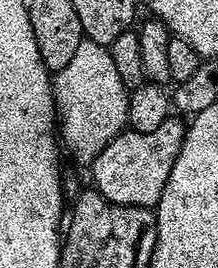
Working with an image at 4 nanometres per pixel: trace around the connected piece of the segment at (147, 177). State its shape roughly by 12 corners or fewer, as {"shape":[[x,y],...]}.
{"shape":[[184,119],[121,132],[91,165],[92,187],[153,208],[179,158]]}

